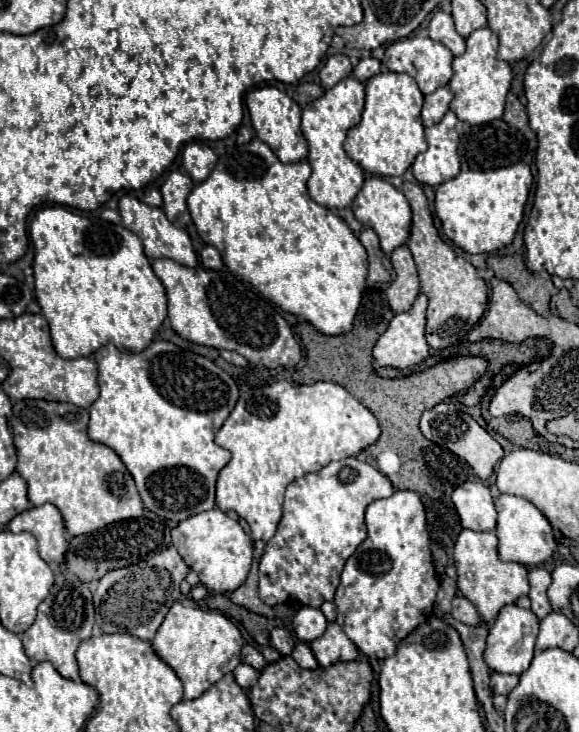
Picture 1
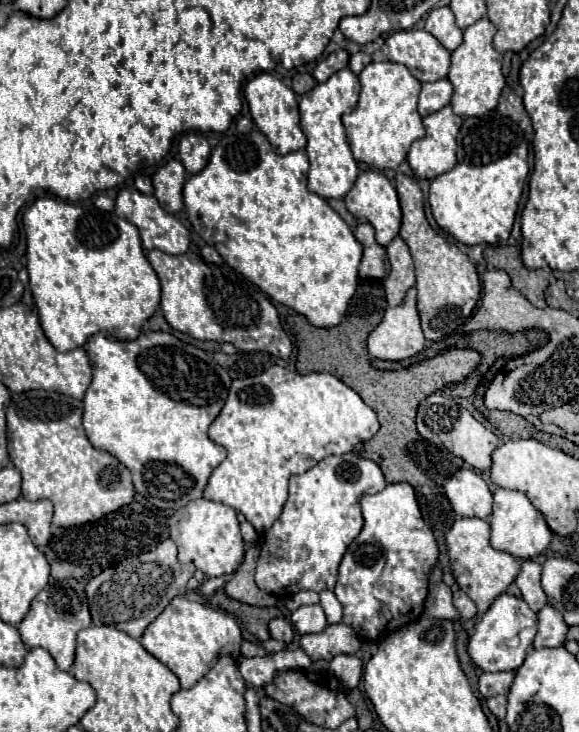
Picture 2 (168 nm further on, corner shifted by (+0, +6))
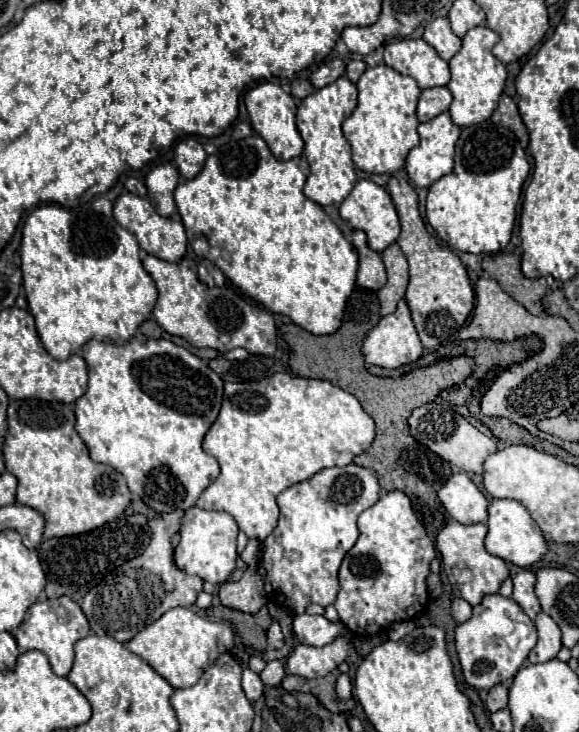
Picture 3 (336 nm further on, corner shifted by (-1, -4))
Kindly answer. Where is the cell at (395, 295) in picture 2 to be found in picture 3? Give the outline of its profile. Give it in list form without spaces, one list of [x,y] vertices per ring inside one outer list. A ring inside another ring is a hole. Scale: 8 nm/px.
[[[397,243],[389,245],[381,253],[381,257],[383,257],[383,263],[387,267],[389,279],[387,279],[385,287],[377,291],[377,297],[381,303],[381,315],[389,315],[397,309],[399,299],[405,297],[405,289],[409,283],[409,269],[407,269],[407,259],[401,253]]]

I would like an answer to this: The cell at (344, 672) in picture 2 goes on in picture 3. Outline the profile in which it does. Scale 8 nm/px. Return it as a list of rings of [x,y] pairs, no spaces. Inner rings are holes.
[[[341,673],[337,677],[337,697],[339,699],[351,699],[353,697],[353,685],[351,685],[351,677],[347,673]]]

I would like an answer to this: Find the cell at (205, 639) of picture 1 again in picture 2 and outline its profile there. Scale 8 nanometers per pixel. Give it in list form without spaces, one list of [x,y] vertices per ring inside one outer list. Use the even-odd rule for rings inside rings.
[[[174,597],[140,637],[142,647],[180,679],[182,689],[190,689],[200,677],[204,677],[220,655],[232,655],[238,659],[240,641],[240,627],[226,611],[188,601],[186,597]]]

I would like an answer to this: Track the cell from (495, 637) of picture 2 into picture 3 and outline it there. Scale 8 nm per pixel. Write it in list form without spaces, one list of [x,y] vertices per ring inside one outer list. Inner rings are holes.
[[[487,595],[481,605],[473,607],[469,621],[457,625],[455,645],[463,667],[465,681],[475,689],[491,689],[497,683],[511,683],[519,667],[527,661],[529,651],[537,643],[537,631],[525,611],[507,597]]]

